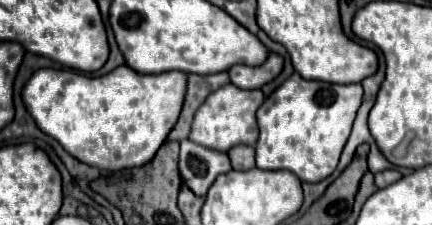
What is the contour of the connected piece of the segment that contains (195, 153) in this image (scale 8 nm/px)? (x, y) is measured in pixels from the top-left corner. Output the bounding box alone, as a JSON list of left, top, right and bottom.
[179,140,231,196]

